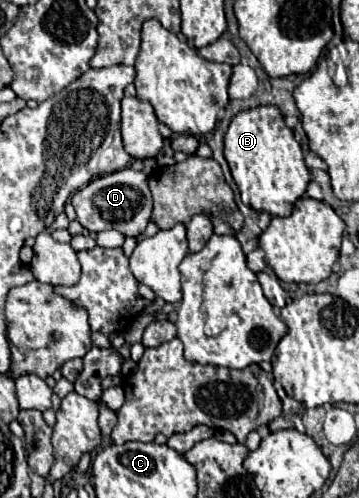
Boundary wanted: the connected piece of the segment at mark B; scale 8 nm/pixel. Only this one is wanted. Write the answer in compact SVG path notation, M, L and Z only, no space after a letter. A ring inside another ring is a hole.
M273 105L247 109L231 119L225 135L225 159L241 193L241 201L255 211L267 211L271 217L289 217L295 201L303 197L311 181L301 145L285 125L281 111Z

